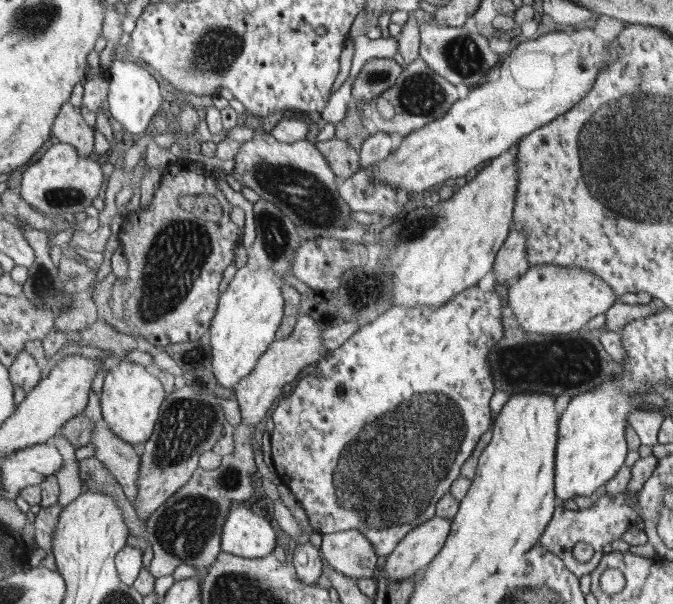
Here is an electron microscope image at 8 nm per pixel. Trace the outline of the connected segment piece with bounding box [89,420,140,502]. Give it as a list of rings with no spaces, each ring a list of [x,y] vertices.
[[[104,420],[92,429],[89,445],[94,446],[94,457],[110,471],[130,502],[138,495],[140,458],[134,446],[116,437]]]

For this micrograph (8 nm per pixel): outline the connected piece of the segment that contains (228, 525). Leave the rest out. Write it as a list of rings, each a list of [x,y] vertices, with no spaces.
[[[233,506],[221,533],[221,547],[228,554],[242,558],[268,557],[276,548],[274,528],[266,517],[256,516],[252,509]]]

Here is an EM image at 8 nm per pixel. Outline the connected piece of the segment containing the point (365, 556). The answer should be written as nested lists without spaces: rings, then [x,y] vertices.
[[[356,530],[322,535],[325,564],[354,579],[373,578],[378,556],[367,538]]]

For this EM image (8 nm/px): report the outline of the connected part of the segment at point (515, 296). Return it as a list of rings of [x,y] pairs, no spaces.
[[[536,265],[510,284],[508,308],[512,308],[512,314],[524,332],[570,334],[582,329],[598,314],[606,314],[617,297],[608,282],[580,266]]]

